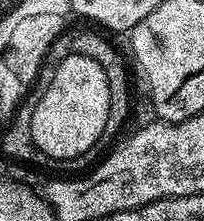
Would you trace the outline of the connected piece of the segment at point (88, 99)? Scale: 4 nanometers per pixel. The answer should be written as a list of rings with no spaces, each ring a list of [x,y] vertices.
[[[68,55],[54,67],[54,76],[48,91],[34,105],[32,111],[32,139],[36,147],[50,157],[51,162],[61,163],[84,155],[100,139],[104,123],[108,123],[108,79],[100,63],[83,55]]]

